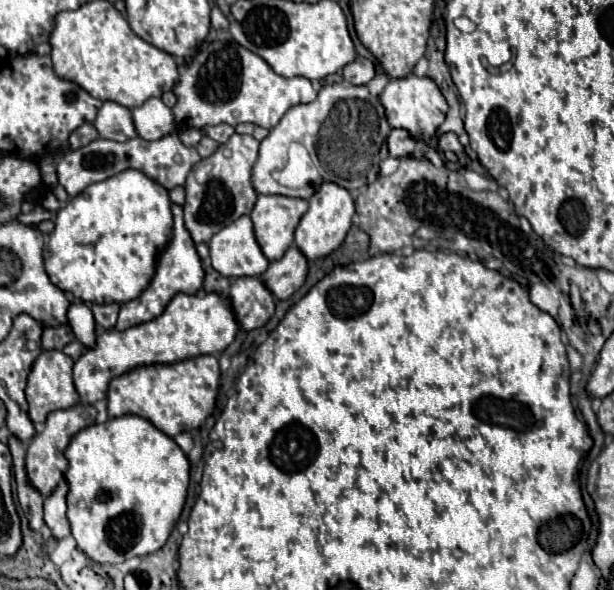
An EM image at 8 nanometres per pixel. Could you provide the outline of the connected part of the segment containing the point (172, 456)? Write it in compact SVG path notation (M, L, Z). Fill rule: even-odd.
M139 416L109 418L103 424L87 426L75 434L65 450L65 458L69 462L65 472L69 486L67 518L77 548L83 554L97 564L119 564L133 556L157 552L167 542L177 518L181 516L189 486L189 460L173 438Z

